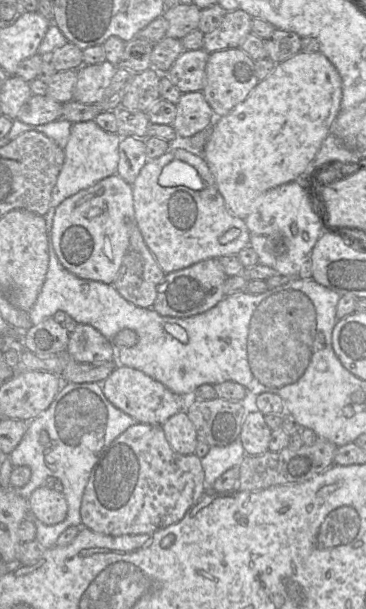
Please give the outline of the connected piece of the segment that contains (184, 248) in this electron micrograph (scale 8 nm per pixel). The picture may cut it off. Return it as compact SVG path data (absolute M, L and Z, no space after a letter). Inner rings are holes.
M181 143L172 144L165 154L145 163L132 187L136 225L165 274L203 260L237 255L243 248L251 247L245 221L228 209L201 153L187 150ZM173 160L181 160L193 166L204 181L204 189L196 191L186 186L160 186L159 176L163 168Z

